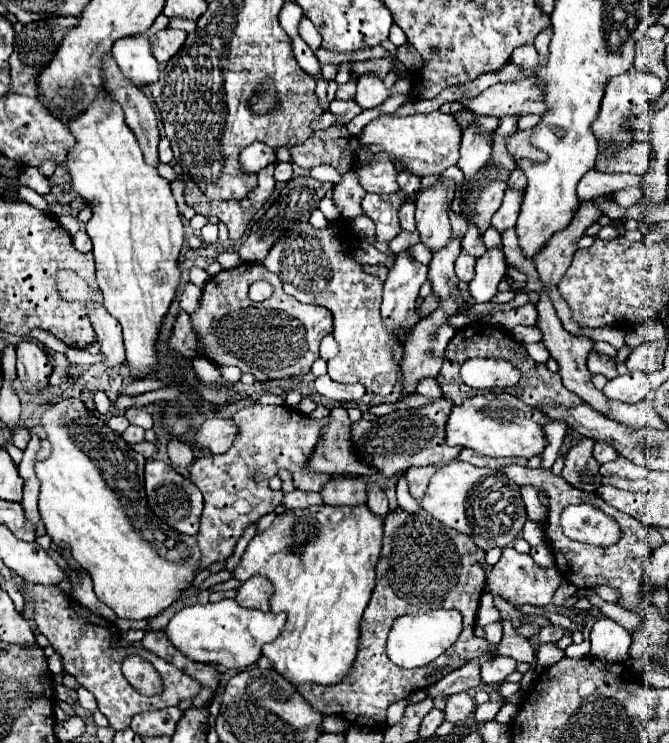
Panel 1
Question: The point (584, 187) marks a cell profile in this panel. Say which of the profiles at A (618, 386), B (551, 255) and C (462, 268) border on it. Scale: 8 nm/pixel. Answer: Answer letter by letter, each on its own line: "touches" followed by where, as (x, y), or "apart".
A: apart
B: touches (587, 200)
C: apart

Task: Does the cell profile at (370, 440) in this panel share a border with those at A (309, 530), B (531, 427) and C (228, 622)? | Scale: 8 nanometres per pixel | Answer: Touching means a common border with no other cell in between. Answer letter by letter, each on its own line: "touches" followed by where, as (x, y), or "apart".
A: apart
B: touches (444, 432)
C: apart

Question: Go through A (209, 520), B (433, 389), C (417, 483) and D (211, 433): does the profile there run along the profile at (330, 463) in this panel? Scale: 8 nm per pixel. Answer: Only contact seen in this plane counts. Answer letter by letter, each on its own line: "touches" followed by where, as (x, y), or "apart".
A: touches (312, 453)
B: apart
C: apart
D: apart

